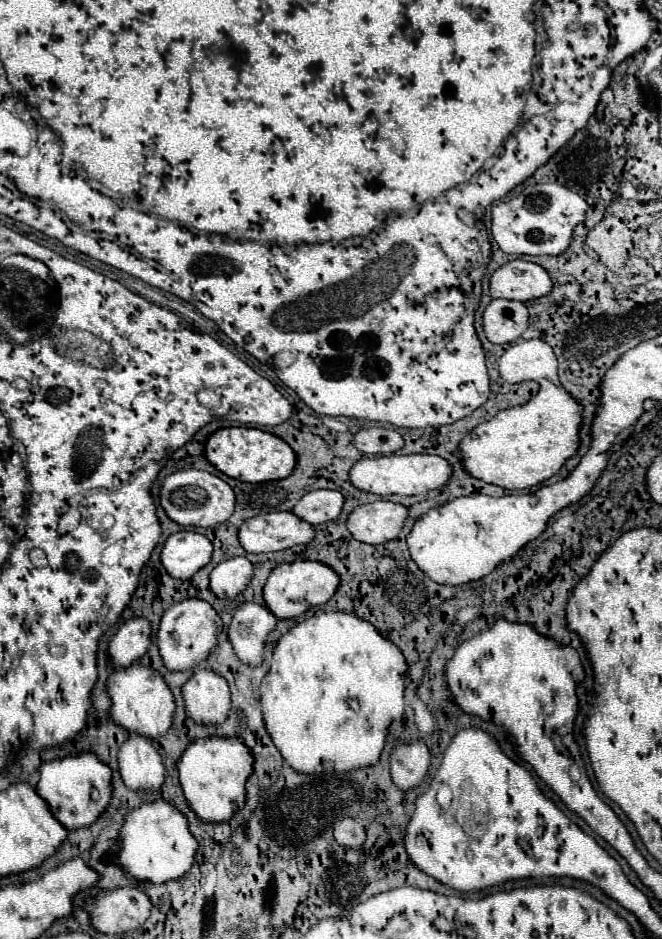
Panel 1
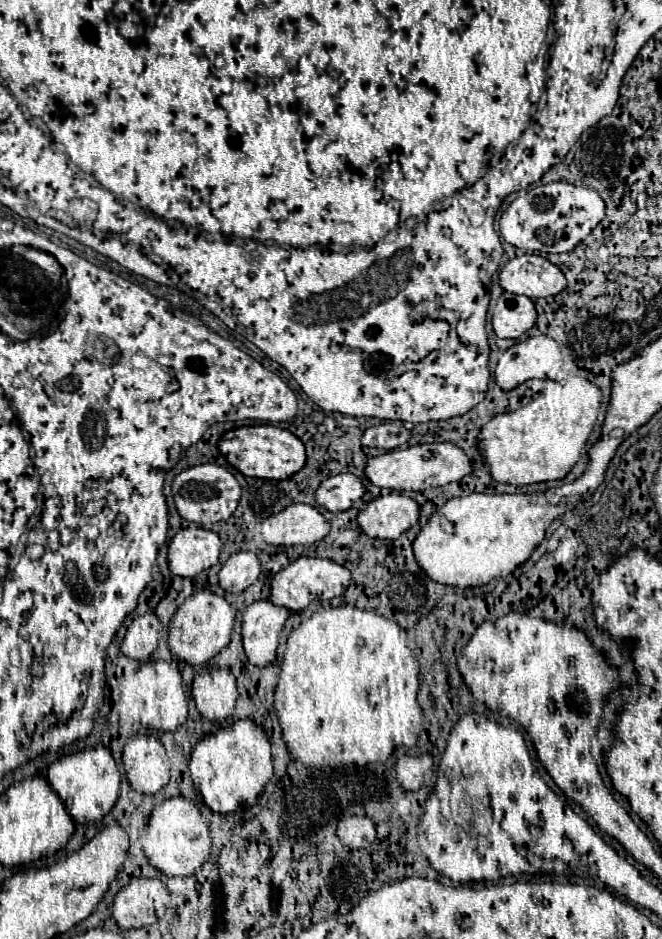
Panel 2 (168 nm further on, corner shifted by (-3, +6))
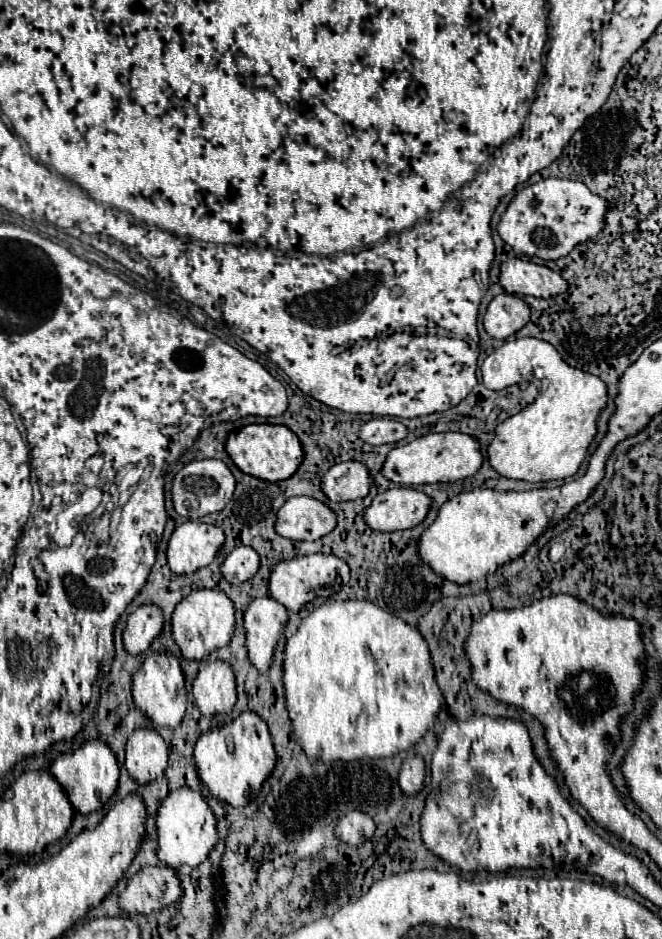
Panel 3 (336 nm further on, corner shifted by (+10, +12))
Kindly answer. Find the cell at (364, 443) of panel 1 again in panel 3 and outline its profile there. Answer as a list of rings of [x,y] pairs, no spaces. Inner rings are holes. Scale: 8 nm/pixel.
[[[373,418],[361,426],[359,438],[367,444],[395,444],[407,436],[407,428],[395,418]]]

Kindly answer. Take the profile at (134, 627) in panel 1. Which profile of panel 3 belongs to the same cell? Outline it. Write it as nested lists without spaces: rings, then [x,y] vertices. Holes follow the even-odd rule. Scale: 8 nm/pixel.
[[[153,604],[139,606],[127,620],[127,628],[123,632],[123,644],[129,654],[147,652],[151,642],[161,634],[165,624],[161,608]]]

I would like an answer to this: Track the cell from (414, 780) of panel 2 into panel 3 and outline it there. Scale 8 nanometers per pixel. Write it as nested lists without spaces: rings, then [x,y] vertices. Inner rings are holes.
[[[409,756],[403,762],[403,768],[399,772],[399,786],[403,794],[413,796],[423,790],[423,780],[425,780],[425,762],[421,756]]]

